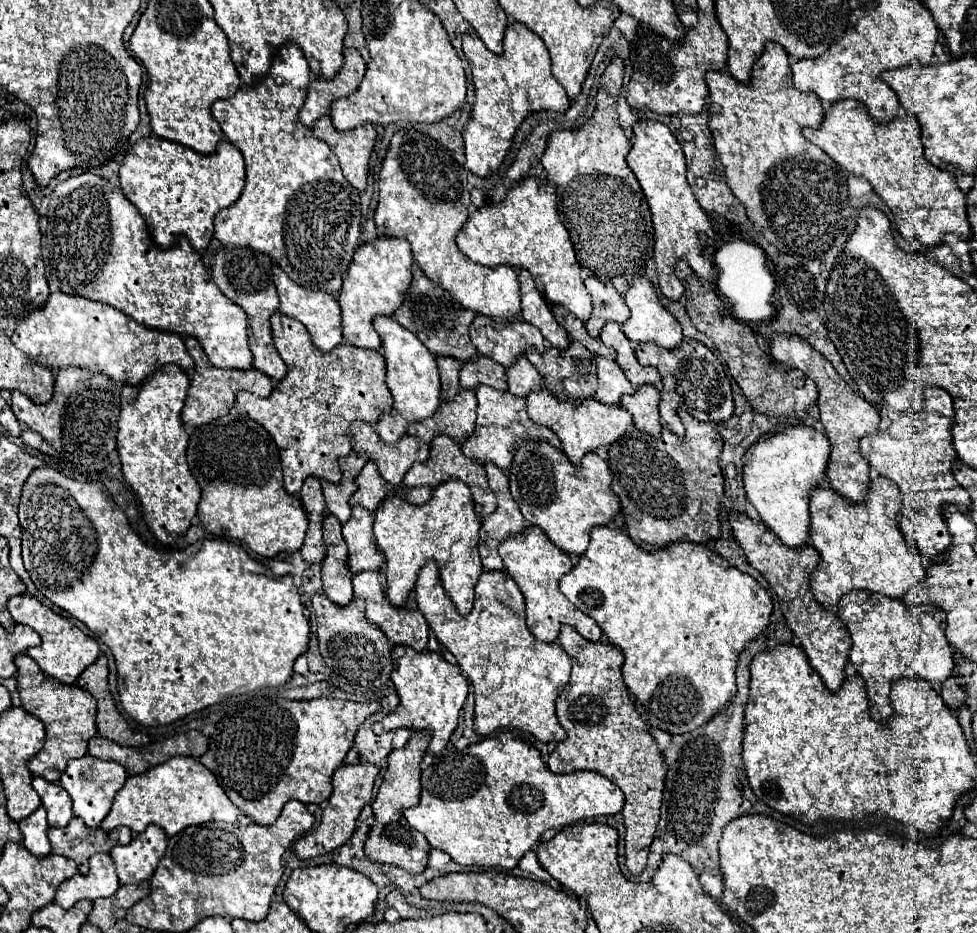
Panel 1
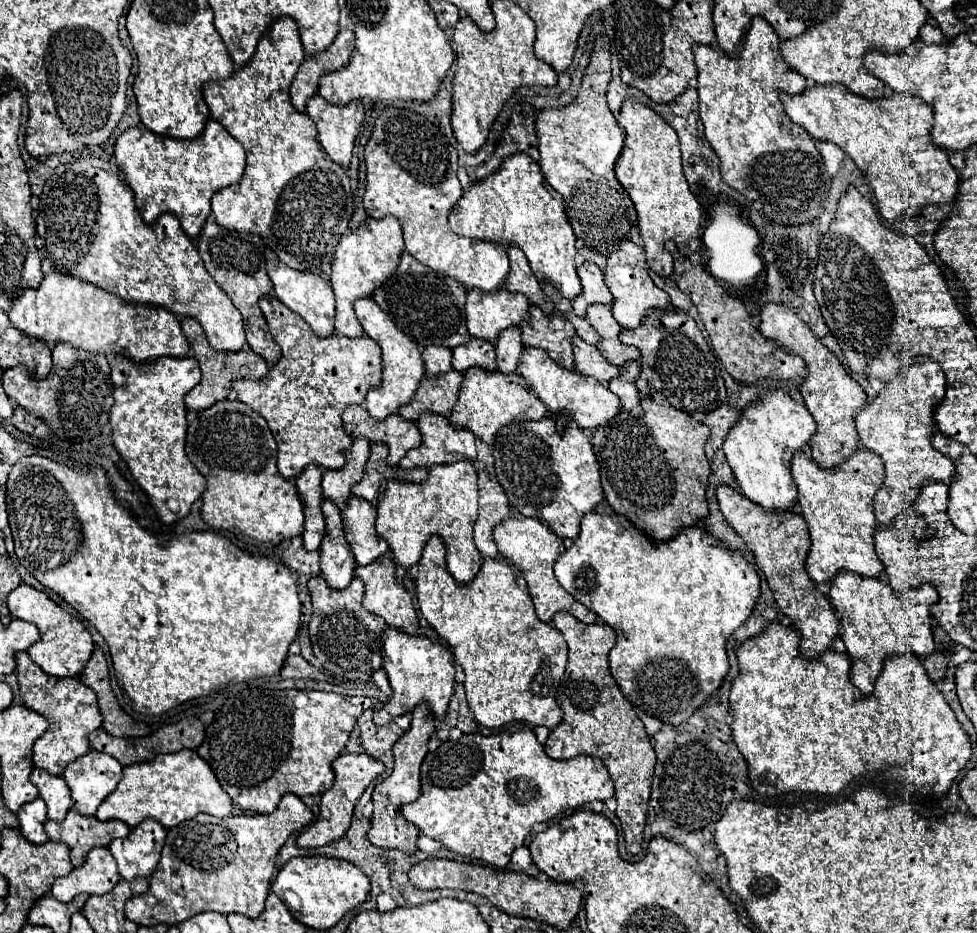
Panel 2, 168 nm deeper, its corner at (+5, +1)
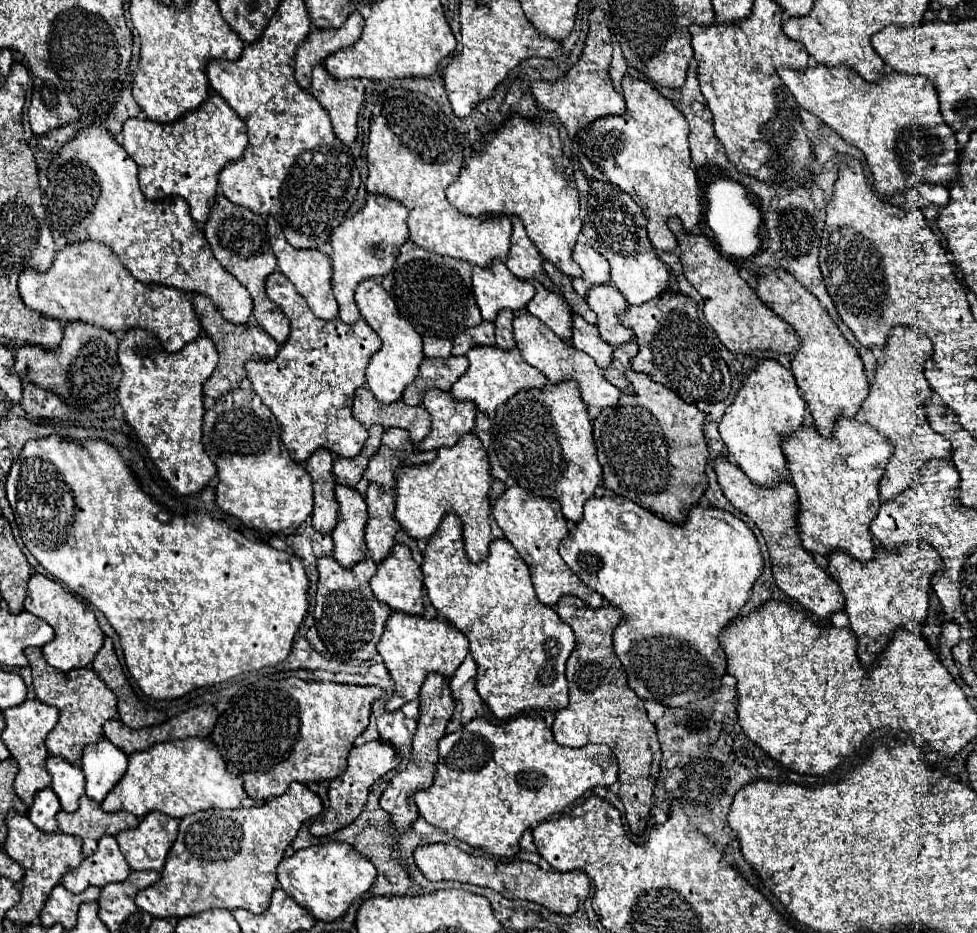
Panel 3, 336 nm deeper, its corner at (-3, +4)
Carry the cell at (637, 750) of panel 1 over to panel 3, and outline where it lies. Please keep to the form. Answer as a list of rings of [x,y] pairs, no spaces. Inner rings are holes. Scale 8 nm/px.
[[[563,597],[557,603],[557,613],[559,613],[561,621],[573,629],[573,633],[577,637],[577,645],[575,645],[571,657],[567,659],[569,705],[555,713],[555,721],[551,727],[555,741],[563,747],[583,747],[587,743],[605,743],[617,753],[615,757],[619,763],[619,785],[621,785],[619,797],[625,805],[625,819],[629,823],[631,833],[639,835],[647,829],[647,819],[649,819],[649,811],[653,805],[653,785],[655,785],[655,779],[659,775],[661,749],[657,743],[655,725],[647,719],[647,711],[643,707],[643,701],[627,685],[627,677],[625,677],[625,671],[621,667],[621,661],[617,659],[617,655],[613,651],[611,639],[613,639],[613,629],[621,621],[621,611],[619,611],[619,607],[613,607],[613,605],[593,609],[593,607],[587,607],[587,603],[583,603],[579,597]]]

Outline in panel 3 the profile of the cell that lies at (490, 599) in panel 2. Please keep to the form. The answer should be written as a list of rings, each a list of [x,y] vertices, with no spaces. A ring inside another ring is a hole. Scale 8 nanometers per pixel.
[[[447,513],[439,529],[427,539],[421,571],[425,575],[425,587],[431,605],[463,635],[469,631],[469,651],[477,663],[477,691],[497,719],[509,719],[523,709],[543,707],[557,711],[567,707],[569,691],[565,679],[565,663],[575,647],[573,629],[559,619],[553,607],[539,603],[529,579],[529,567],[507,539],[491,541],[487,559],[471,563],[463,545],[461,519],[455,513]]]

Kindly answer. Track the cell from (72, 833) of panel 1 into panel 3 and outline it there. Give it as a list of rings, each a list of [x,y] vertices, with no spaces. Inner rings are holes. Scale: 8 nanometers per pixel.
[[[85,795],[79,799],[79,809],[75,813],[57,813],[59,829],[67,835],[77,835],[83,839],[83,853],[93,855],[97,841],[103,835],[117,835],[123,829],[135,829],[139,819],[127,811],[107,813],[99,803],[91,803]]]

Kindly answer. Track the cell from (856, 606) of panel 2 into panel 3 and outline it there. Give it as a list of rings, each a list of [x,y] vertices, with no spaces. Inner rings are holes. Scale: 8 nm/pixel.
[[[915,541],[899,549],[883,545],[877,545],[875,549],[877,551],[871,561],[859,561],[839,549],[829,555],[829,573],[841,585],[845,595],[845,611],[859,641],[857,655],[863,667],[869,667],[877,653],[887,647],[897,627],[921,625],[925,621],[931,573],[941,567],[941,557],[923,541]]]

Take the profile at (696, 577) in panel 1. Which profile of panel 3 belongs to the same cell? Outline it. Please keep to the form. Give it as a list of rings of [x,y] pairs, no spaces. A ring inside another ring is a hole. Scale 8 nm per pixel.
[[[603,495],[603,497],[591,497],[585,501],[585,513],[583,519],[575,525],[575,529],[571,533],[565,535],[565,539],[561,541],[559,553],[563,557],[563,561],[573,569],[573,573],[593,591],[601,593],[611,605],[617,605],[623,611],[623,619],[617,625],[617,631],[613,633],[613,647],[615,653],[619,657],[619,661],[623,663],[623,669],[627,673],[629,679],[629,687],[641,697],[641,699],[653,699],[663,703],[665,707],[687,707],[689,703],[705,697],[707,693],[711,695],[713,691],[717,691],[721,687],[721,677],[727,671],[727,659],[725,659],[725,651],[719,645],[719,633],[721,629],[727,625],[727,621],[735,619],[741,611],[741,607],[749,601],[751,595],[751,587],[755,583],[755,579],[759,577],[761,569],[763,569],[763,557],[761,557],[761,549],[759,549],[759,541],[755,537],[755,533],[735,515],[731,515],[729,511],[717,509],[717,507],[701,507],[701,505],[693,505],[689,511],[689,519],[683,525],[673,525],[667,523],[659,517],[655,517],[653,513],[649,513],[647,509],[643,509],[641,505],[633,501],[629,501],[627,497],[621,495]]]

